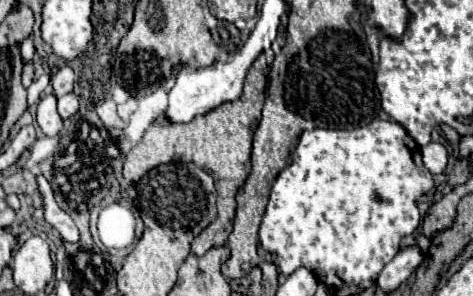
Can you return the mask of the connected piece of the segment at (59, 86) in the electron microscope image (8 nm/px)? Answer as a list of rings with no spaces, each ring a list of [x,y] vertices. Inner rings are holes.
[[[68,65],[62,67],[62,69],[58,69],[52,75],[52,87],[54,87],[54,95],[56,97],[62,97],[62,95],[70,93],[72,87],[74,87],[74,71]]]

